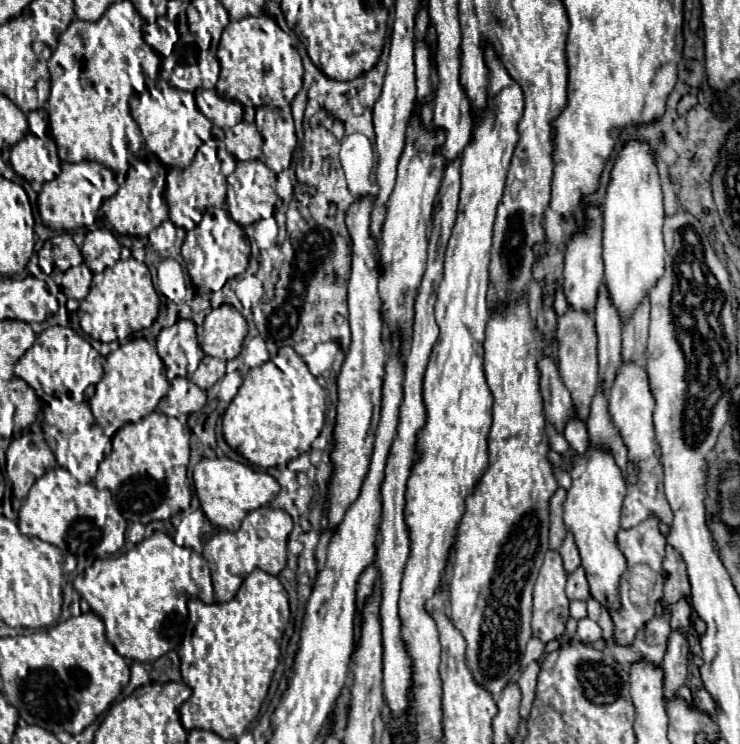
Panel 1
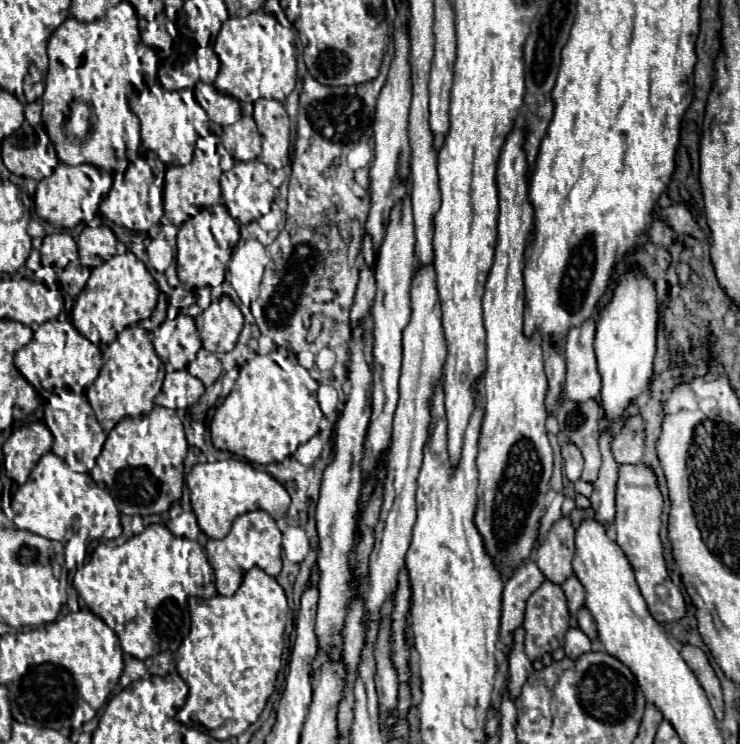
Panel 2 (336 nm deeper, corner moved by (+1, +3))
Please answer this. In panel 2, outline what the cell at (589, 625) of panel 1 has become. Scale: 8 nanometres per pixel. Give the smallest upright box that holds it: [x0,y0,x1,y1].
[564,628,592,658]

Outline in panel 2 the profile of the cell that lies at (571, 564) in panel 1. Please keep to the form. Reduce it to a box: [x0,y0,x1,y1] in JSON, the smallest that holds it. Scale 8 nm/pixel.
[562,574,584,614]

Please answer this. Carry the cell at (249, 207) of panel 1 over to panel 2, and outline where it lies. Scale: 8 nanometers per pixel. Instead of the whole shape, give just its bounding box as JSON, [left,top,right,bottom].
[220,158,278,224]

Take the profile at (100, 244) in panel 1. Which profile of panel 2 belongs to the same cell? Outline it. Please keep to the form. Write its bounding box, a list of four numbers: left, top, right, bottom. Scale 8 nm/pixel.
[78,226,116,268]

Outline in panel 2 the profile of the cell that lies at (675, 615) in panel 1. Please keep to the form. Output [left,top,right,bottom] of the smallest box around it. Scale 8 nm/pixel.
[680,644,724,722]

